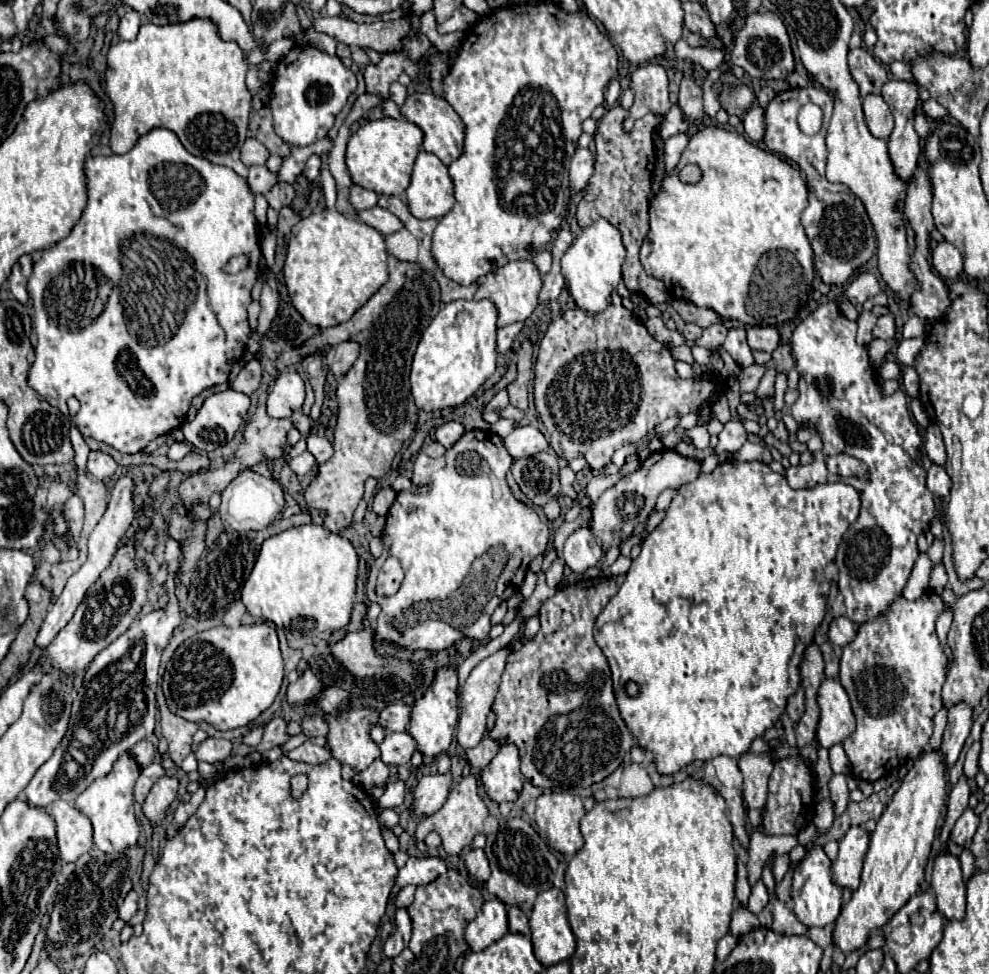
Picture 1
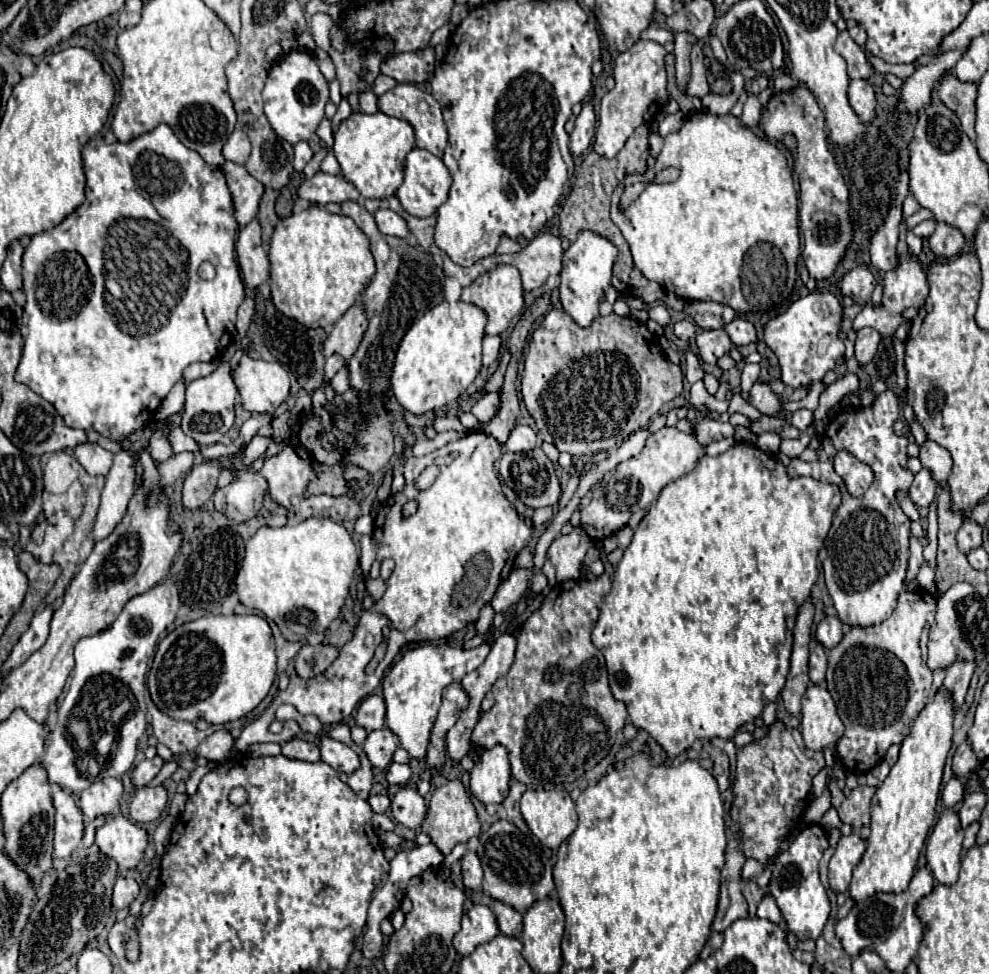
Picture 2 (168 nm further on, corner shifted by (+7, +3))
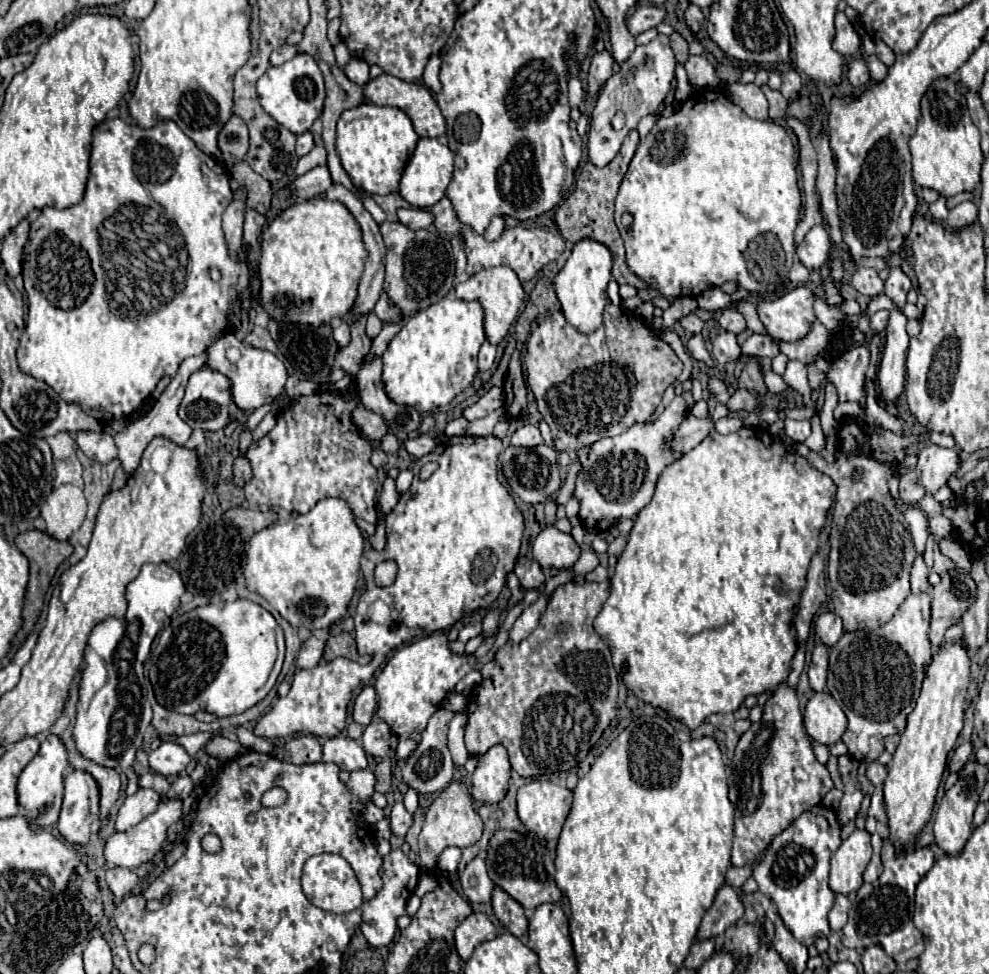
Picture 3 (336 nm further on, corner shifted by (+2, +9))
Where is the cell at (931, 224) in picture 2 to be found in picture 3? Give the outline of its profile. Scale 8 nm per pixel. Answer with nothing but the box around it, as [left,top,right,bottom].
[929,196,947,222]

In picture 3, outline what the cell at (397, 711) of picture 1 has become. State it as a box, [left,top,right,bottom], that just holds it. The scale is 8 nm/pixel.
[353,686,377,726]

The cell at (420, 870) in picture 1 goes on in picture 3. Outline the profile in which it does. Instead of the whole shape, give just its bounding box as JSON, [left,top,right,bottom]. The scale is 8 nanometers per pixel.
[361,848,419,948]

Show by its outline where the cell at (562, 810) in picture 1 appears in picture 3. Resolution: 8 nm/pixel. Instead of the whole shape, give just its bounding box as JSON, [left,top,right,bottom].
[517,780,573,840]

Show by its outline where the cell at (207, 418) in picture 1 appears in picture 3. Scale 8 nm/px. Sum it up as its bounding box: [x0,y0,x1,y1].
[179,366,233,432]

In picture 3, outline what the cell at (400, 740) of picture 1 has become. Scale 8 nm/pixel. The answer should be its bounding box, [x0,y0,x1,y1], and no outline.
[361,720,391,758]

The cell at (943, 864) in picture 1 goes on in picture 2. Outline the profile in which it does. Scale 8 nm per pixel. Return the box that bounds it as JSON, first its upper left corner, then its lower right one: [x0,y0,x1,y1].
[926,808,964,884]

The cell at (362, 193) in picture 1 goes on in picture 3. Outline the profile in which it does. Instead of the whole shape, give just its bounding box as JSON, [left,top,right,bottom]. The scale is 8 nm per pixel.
[291,166,331,200]

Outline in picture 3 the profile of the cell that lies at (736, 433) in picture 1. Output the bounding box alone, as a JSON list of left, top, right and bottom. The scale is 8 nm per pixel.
[671,414,713,452]

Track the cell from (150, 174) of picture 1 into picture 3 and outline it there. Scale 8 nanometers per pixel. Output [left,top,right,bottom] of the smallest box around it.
[17,118,249,424]

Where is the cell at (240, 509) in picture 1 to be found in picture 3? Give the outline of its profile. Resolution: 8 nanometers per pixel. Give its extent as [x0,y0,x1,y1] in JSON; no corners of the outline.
[233,458,253,488]

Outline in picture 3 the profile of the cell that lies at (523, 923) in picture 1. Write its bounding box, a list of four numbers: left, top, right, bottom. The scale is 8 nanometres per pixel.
[493,886,527,938]

